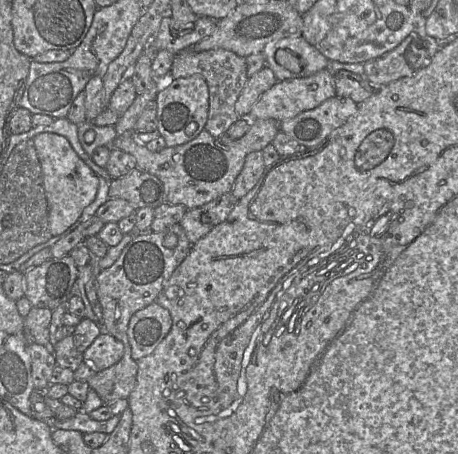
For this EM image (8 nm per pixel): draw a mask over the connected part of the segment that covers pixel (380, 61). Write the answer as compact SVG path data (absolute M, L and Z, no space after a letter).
M409 35L393 50L364 62L364 76L367 80L374 86L382 87L414 74L415 70L405 59L405 52L414 39Z

